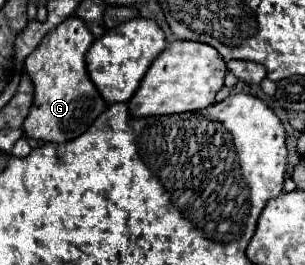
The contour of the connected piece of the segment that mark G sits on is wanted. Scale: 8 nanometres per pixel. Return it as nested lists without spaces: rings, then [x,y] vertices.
[[[69,17],[63,21],[63,25],[47,33],[39,47],[27,57],[25,73],[31,77],[35,89],[31,111],[23,121],[23,131],[27,137],[47,143],[67,143],[85,133],[99,113],[103,113],[105,101],[87,77],[85,67],[85,53],[89,51],[91,43],[93,35],[83,21]]]

